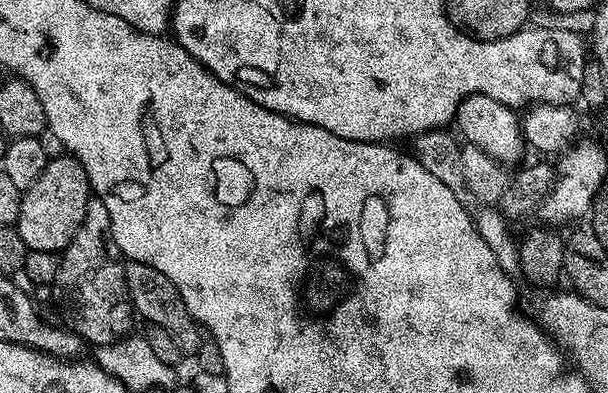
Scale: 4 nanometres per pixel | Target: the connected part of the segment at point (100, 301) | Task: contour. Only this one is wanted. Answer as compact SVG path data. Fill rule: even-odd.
M90 197L87 212L83 216L83 224L79 232L71 240L71 244L60 255L59 272L51 284L51 290L57 293L57 306L61 309L60 321L72 330L82 343L96 348L111 345L121 341L134 328L133 318L135 311L133 303L129 300L129 290L125 287L125 263L120 248L115 244L111 232L111 215L107 213L107 204L104 198Z

